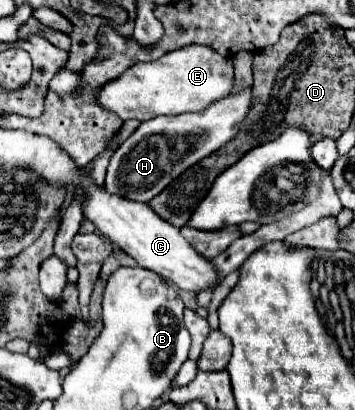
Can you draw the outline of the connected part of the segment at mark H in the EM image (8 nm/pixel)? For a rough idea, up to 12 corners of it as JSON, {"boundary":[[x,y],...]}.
{"boundary":[[251,88],[143,122],[113,154],[109,194],[149,204],[229,142]]}

